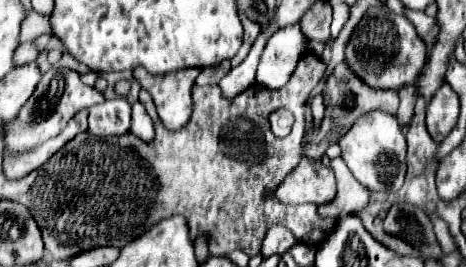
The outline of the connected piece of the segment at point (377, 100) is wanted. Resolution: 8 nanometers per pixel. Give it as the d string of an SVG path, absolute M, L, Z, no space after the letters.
M341 62L325 82L323 104L325 104L325 116L321 120L321 128L315 130L311 126L309 134L305 138L305 144L303 144L303 154L313 162L321 162L329 144L337 142L345 132L349 132L349 128L357 122L357 118L361 118L373 110L383 110L383 112L395 114L397 106L399 106L399 96L397 96L397 92L373 92L371 88L365 88L365 84L361 84L361 80L357 80L357 76L353 76L353 72L349 72L349 68L345 68L345 62Z

